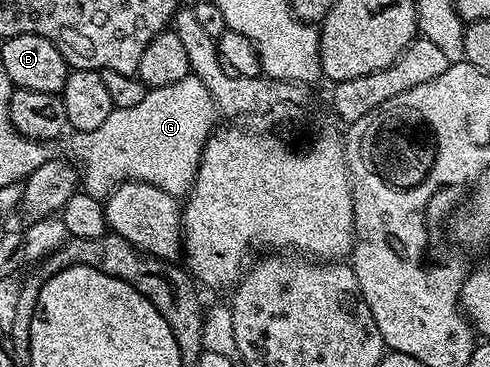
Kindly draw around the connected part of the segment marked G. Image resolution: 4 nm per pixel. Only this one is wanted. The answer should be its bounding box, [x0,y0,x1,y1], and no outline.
[67,73,218,201]

